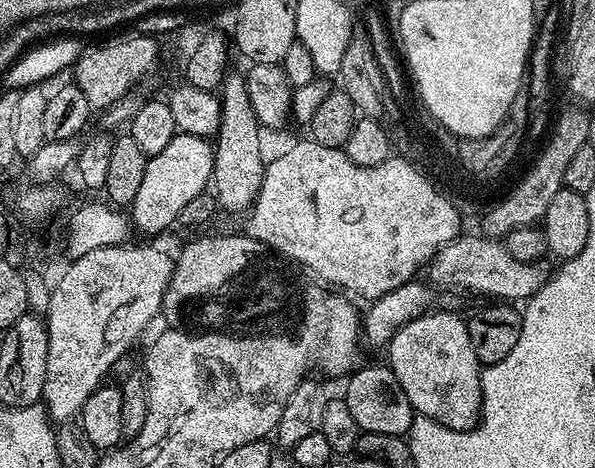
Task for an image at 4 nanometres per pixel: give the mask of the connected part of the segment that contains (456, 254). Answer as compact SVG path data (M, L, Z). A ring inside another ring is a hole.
M485 235L459 236L432 258L426 268L429 282L435 286L466 289L500 301L518 303L530 299L547 279L547 272L537 263L520 262L510 256L501 240Z

